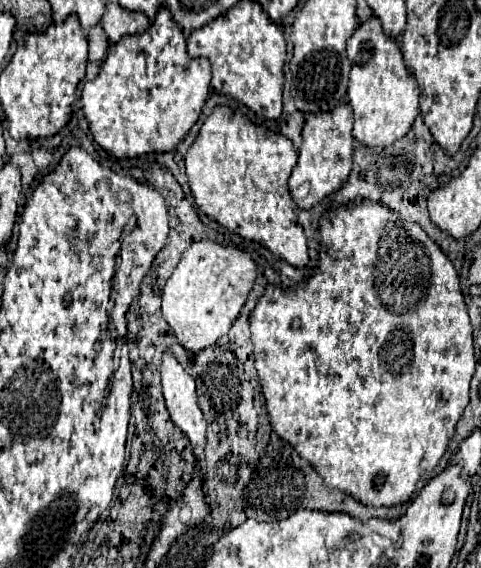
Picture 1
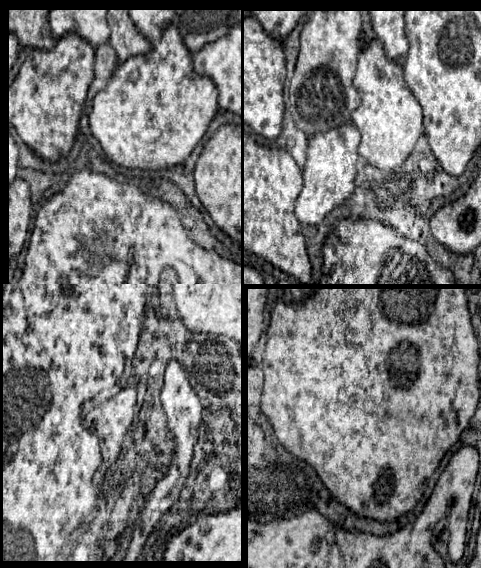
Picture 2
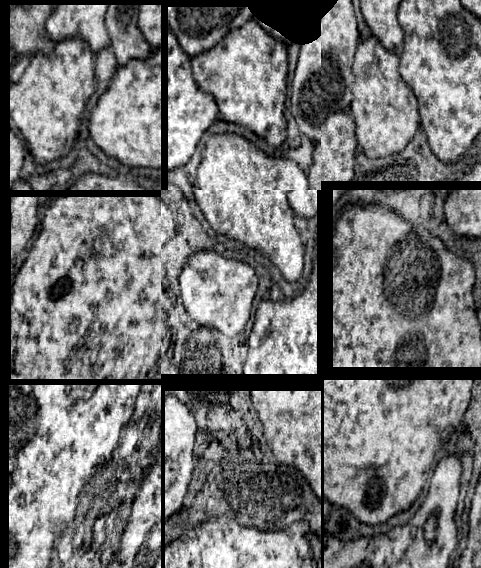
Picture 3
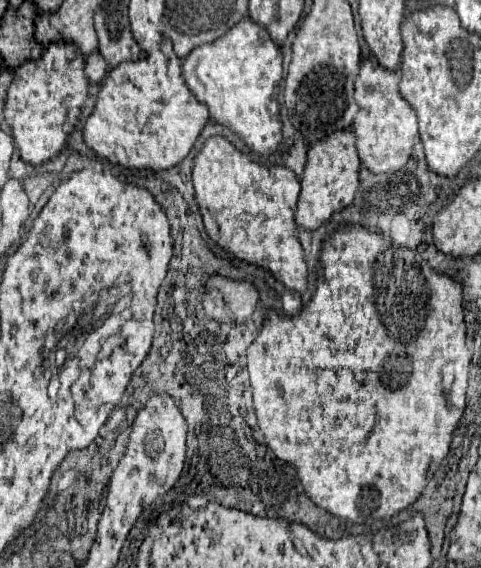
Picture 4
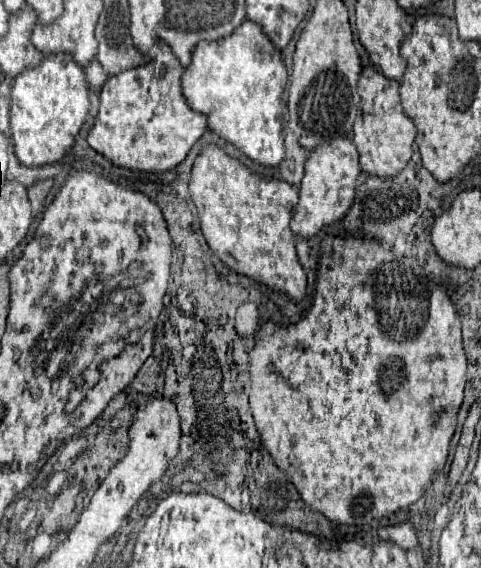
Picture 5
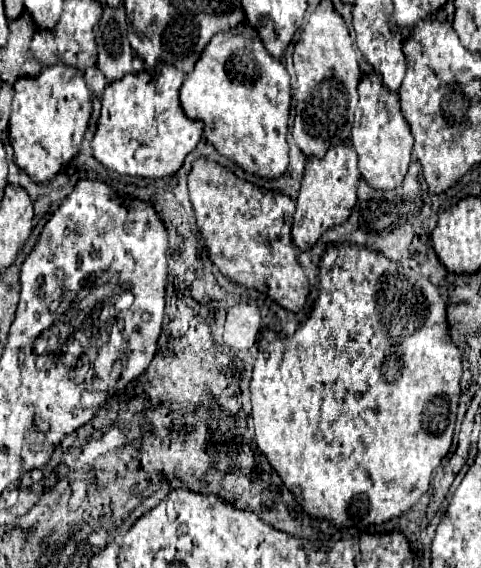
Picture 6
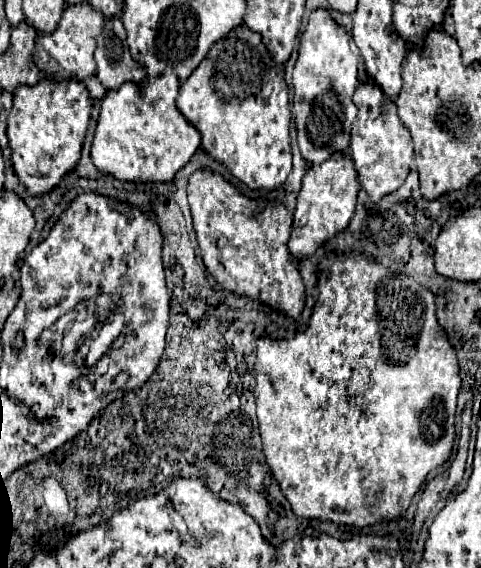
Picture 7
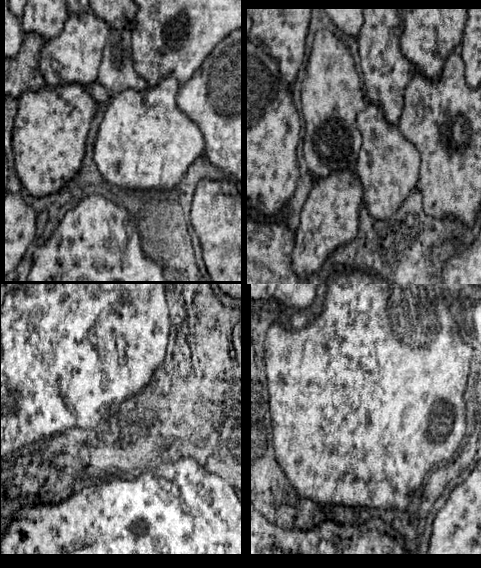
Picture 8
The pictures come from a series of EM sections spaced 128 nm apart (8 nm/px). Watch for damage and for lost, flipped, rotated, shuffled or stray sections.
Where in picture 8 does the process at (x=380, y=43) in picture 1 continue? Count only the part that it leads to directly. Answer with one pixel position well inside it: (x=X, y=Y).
(x=388, y=166)

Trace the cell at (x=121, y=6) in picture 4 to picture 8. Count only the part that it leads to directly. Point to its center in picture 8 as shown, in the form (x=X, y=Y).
(x=116, y=71)

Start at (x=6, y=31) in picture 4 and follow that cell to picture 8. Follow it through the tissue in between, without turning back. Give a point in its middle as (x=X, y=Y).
(x=16, y=74)

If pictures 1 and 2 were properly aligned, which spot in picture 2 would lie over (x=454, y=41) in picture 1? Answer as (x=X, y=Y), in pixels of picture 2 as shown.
(x=457, y=52)

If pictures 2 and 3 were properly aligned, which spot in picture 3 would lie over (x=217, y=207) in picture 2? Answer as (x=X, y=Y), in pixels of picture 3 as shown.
(x=205, y=192)

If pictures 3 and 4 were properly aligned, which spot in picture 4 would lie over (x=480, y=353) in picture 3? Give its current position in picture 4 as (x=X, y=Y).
(x=468, y=365)

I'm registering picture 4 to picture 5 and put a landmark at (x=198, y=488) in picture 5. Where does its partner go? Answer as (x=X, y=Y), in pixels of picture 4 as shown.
(x=198, y=488)

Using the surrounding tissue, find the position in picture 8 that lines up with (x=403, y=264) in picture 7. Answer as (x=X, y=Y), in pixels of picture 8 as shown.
(x=409, y=273)

